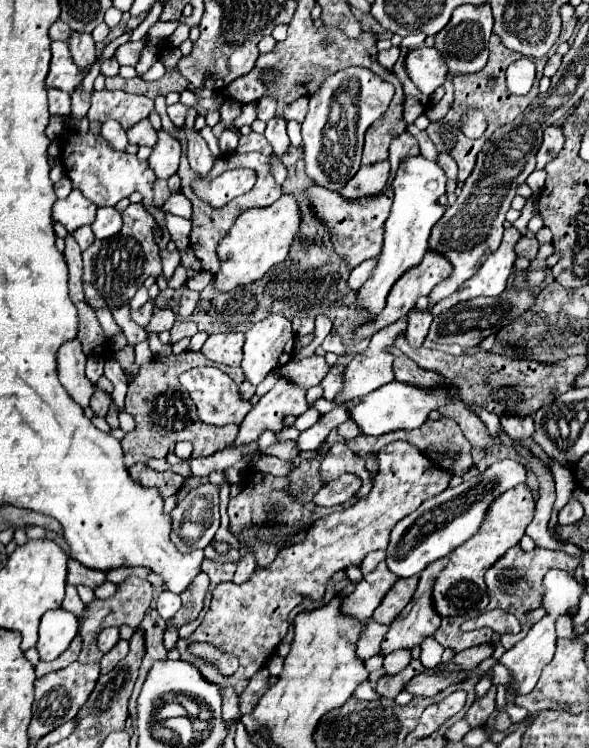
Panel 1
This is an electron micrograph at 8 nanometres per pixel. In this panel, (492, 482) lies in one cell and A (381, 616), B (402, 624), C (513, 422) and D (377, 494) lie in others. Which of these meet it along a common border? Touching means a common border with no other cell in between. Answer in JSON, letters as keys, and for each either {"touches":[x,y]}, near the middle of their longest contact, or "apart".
{"A":{"touches":[409,576]},"B":{"touches":[433,561]},"C":"apart","D":{"touches":[411,512]}}

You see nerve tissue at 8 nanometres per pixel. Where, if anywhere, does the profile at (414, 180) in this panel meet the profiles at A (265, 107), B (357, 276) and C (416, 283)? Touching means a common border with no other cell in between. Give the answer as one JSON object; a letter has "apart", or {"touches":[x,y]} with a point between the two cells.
{"A":"apart","B":{"touches":[370,274]},"C":{"touches":[398,280]}}

